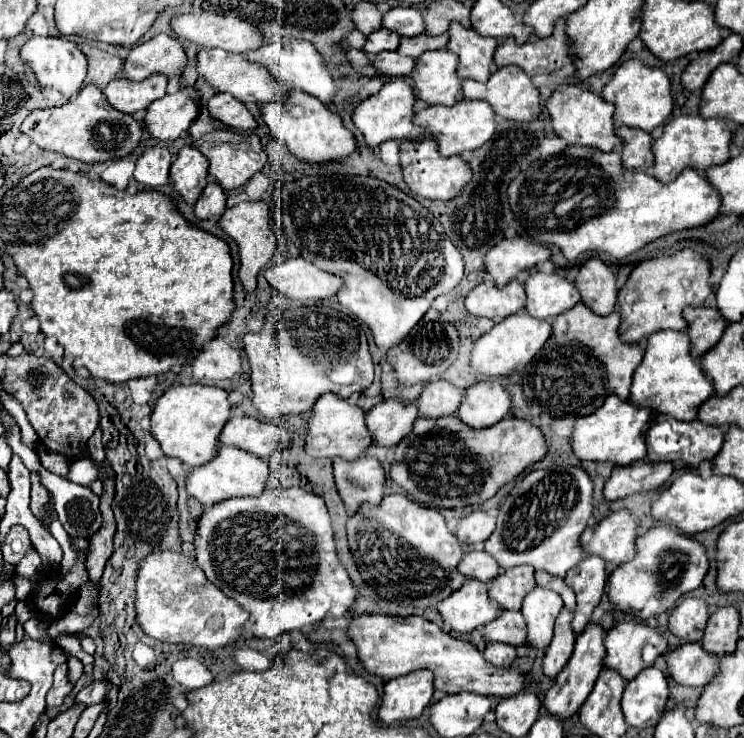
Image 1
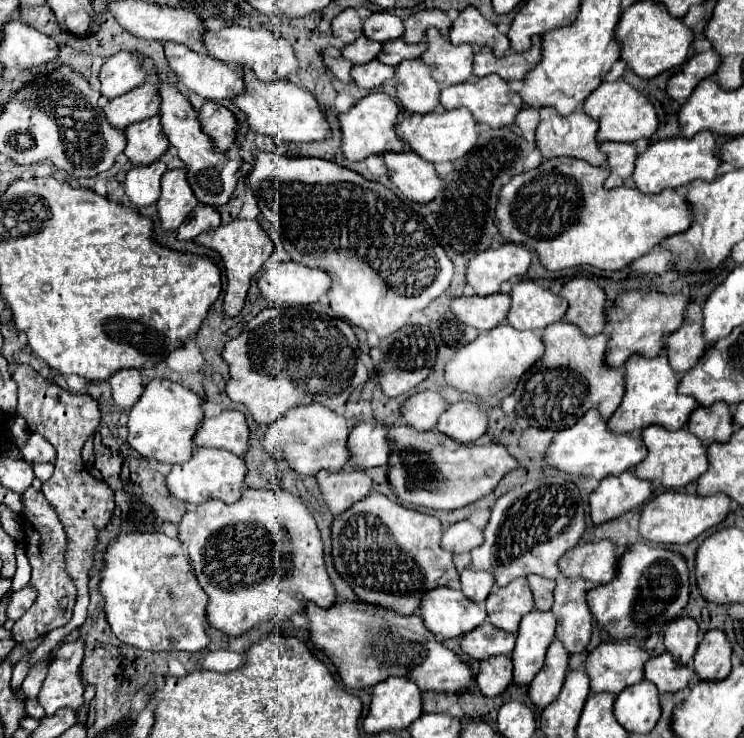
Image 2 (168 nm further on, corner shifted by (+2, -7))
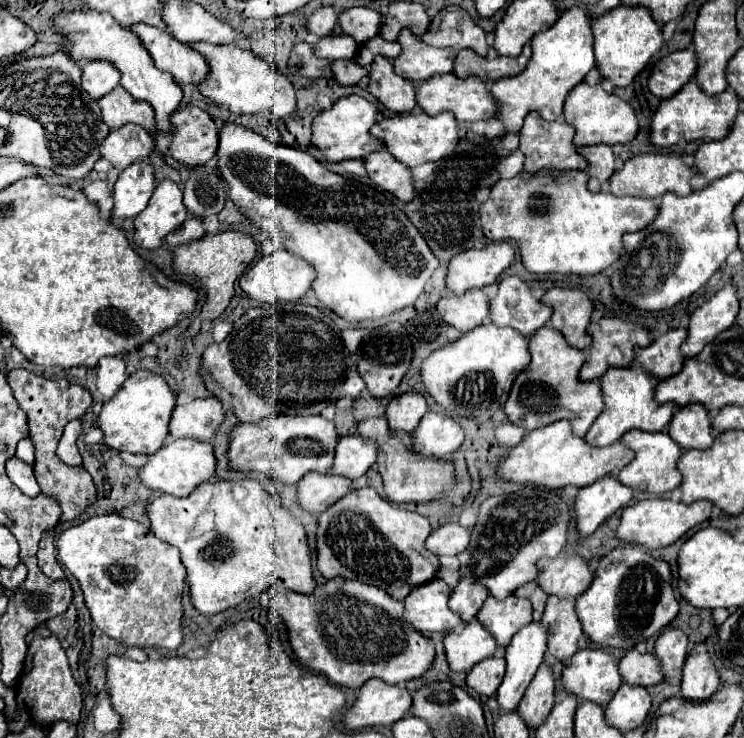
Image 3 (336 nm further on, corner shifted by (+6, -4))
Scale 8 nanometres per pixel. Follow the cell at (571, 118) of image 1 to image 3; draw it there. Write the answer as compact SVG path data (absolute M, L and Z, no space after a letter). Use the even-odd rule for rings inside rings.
M530 112L520 130L520 146L518 150L524 154L524 172L536 174L538 170L586 170L588 162L576 152L574 146L574 128L562 120L548 124L540 120L536 112Z

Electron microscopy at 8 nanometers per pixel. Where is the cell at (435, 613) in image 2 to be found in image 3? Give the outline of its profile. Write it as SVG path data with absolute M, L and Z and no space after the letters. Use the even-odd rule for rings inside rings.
M432 578L420 588L412 588L404 600L404 618L422 634L426 632L450 632L462 620L448 608L450 588L444 580Z

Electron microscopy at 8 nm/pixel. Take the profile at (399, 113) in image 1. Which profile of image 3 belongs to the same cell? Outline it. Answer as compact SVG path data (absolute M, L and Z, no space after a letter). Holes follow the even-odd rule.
M346 96L332 104L330 110L322 110L312 122L312 146L316 146L328 162L342 162L348 158L364 158L376 148L382 148L378 140L368 136L368 130L376 122L376 104L360 98L360 96Z

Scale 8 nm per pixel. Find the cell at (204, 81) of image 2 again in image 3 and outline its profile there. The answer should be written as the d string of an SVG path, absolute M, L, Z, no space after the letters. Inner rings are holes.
M134 24L130 30L140 38L156 68L172 74L178 84L198 84L208 74L208 64L204 64L204 58L188 44L178 42L166 30L148 24Z

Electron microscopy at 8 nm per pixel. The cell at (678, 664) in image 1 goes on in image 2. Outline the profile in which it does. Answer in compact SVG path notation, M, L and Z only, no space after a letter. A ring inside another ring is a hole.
M670 653L652 657L644 667L644 677L654 683L660 693L676 693L698 681L696 671L674 661Z

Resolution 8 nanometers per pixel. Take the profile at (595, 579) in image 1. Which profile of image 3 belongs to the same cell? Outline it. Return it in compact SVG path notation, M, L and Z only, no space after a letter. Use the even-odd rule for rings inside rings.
M550 596L540 624L548 634L548 652L556 660L568 660L578 650L578 638L582 636L582 624L574 610L574 600L560 600Z

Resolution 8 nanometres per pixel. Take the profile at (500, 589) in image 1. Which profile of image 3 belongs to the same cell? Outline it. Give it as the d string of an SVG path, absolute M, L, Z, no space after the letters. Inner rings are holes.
M514 594L504 600L488 596L476 618L494 636L496 644L506 648L512 636L532 622L532 604L526 598L518 598Z

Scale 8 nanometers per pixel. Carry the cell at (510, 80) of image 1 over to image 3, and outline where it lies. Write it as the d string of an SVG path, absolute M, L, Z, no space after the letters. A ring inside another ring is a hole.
M454 74L448 76L432 76L430 80L424 80L416 86L416 102L418 106L428 112L430 116L438 112L452 112L458 122L476 122L476 120L488 120L496 114L496 102L488 94L486 84L478 76L470 78L456 78Z

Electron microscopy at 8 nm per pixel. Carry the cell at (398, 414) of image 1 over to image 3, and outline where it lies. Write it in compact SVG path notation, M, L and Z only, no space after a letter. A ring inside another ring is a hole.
M360 434L342 436L334 452L332 474L356 480L366 474L366 470L376 462L376 454L378 446L374 440L362 438Z

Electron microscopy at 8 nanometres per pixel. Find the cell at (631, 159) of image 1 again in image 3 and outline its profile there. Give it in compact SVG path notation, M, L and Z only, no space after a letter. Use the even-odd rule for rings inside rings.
M598 144L598 146L578 148L578 152L588 162L588 168L586 168L586 172L590 174L588 190L590 192L600 192L606 186L606 182L610 180L610 176L614 174L616 156L614 156L612 148L606 146L606 144Z

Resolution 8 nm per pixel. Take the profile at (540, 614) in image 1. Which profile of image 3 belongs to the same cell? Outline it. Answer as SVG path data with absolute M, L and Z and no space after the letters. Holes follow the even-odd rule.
M532 622L520 630L506 648L506 674L496 692L496 700L502 712L514 712L532 682L546 652L546 632L538 622Z

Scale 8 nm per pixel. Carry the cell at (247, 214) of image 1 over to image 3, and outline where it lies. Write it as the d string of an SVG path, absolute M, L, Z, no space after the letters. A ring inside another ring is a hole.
M220 232L214 236L206 236L200 240L194 240L192 244L182 244L172 250L172 270L176 274L188 274L196 276L202 288L206 290L206 300L202 306L202 312L192 320L192 324L180 334L184 338L192 338L200 332L200 326L204 320L216 320L226 306L230 304L230 298L234 296L234 282L242 276L242 272L248 268L252 258L256 256L258 246L254 240L246 234L238 232Z

